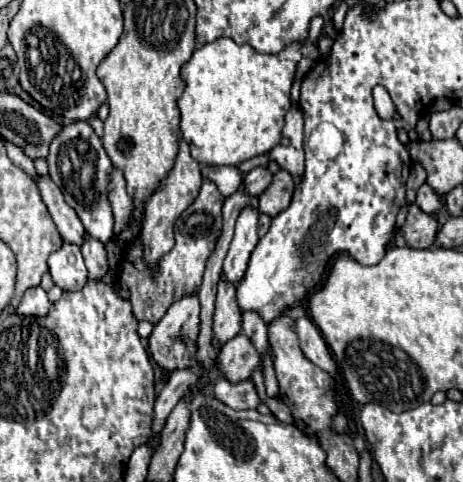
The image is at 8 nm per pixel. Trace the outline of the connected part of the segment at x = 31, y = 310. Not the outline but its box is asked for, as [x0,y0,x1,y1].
[16,286,50,316]

